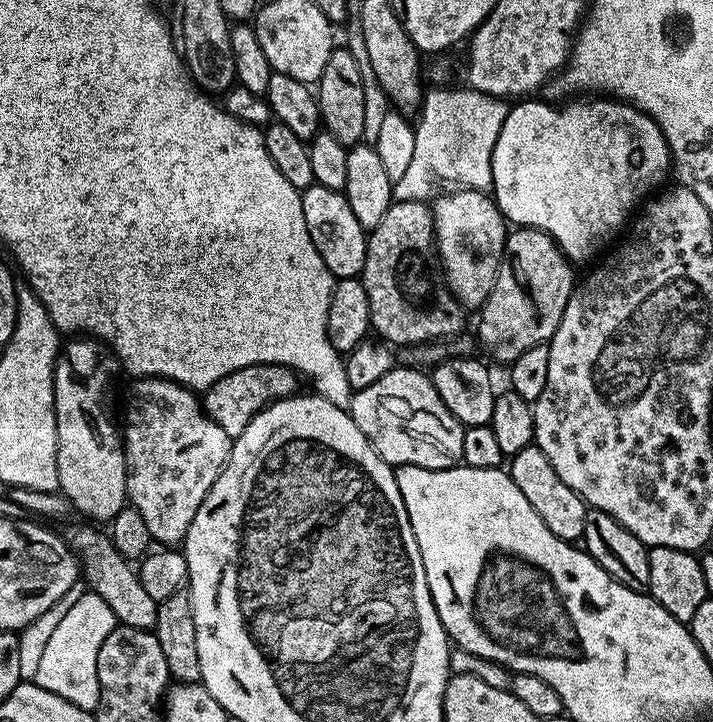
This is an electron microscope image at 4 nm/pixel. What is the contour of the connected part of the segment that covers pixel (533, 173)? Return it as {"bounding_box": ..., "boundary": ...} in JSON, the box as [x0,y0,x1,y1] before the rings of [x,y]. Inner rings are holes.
{"bounding_box":[491,94,674,260],"boundary":[[[604,94],[584,98],[588,100],[568,98],[565,104],[532,99],[536,98],[513,103],[506,122],[502,122],[502,130],[498,130],[498,142],[494,142],[492,151],[491,195],[509,225],[542,229],[569,260],[599,257],[617,239],[615,236],[623,230],[624,223],[626,228],[633,219],[645,197],[655,193],[670,176],[674,168],[672,145],[647,112]]]}

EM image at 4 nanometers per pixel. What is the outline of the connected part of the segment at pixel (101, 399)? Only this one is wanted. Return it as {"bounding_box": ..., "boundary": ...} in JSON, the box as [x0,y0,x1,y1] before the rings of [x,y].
{"bounding_box":[53,338,128,522],"boundary":[[[72,338],[72,340],[63,345],[56,360],[56,369],[53,372],[53,390],[54,390],[54,414],[56,415],[56,465],[58,466],[59,491],[63,493],[65,499],[69,501],[71,507],[76,512],[80,511],[81,517],[87,518],[92,522],[104,520],[110,522],[126,507],[128,491],[126,490],[126,458],[124,457],[124,442],[122,432],[119,427],[112,425],[112,420],[108,417],[108,412],[104,407],[108,404],[108,383],[112,380],[112,375],[118,372],[118,361],[99,340],[95,338]]]}

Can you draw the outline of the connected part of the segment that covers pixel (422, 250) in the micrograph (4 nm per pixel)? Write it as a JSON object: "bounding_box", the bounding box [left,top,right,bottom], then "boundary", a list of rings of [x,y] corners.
{"bounding_box":[362,199,466,346],"boundary":[[[397,199],[382,214],[382,222],[370,229],[367,238],[362,279],[366,298],[370,298],[371,331],[392,346],[415,346],[459,337],[466,309],[444,280],[436,255],[431,207],[420,200]]]}

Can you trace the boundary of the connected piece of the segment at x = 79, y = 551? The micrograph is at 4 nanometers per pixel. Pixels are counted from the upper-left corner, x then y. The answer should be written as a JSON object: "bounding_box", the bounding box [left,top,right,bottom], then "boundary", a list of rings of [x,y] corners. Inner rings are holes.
{"bounding_box":[62,523,158,629],"boundary":[[[80,523],[84,524],[76,524],[73,528],[63,529],[62,535],[82,565],[83,579],[85,581],[88,579],[87,587],[96,592],[98,598],[102,598],[102,602],[106,602],[106,606],[110,606],[110,610],[114,610],[120,624],[135,628],[155,629],[158,601],[150,598],[150,594],[146,594],[137,569],[125,559],[125,556],[116,552],[107,531],[99,532],[96,529],[99,527],[93,526],[91,523]]]}

